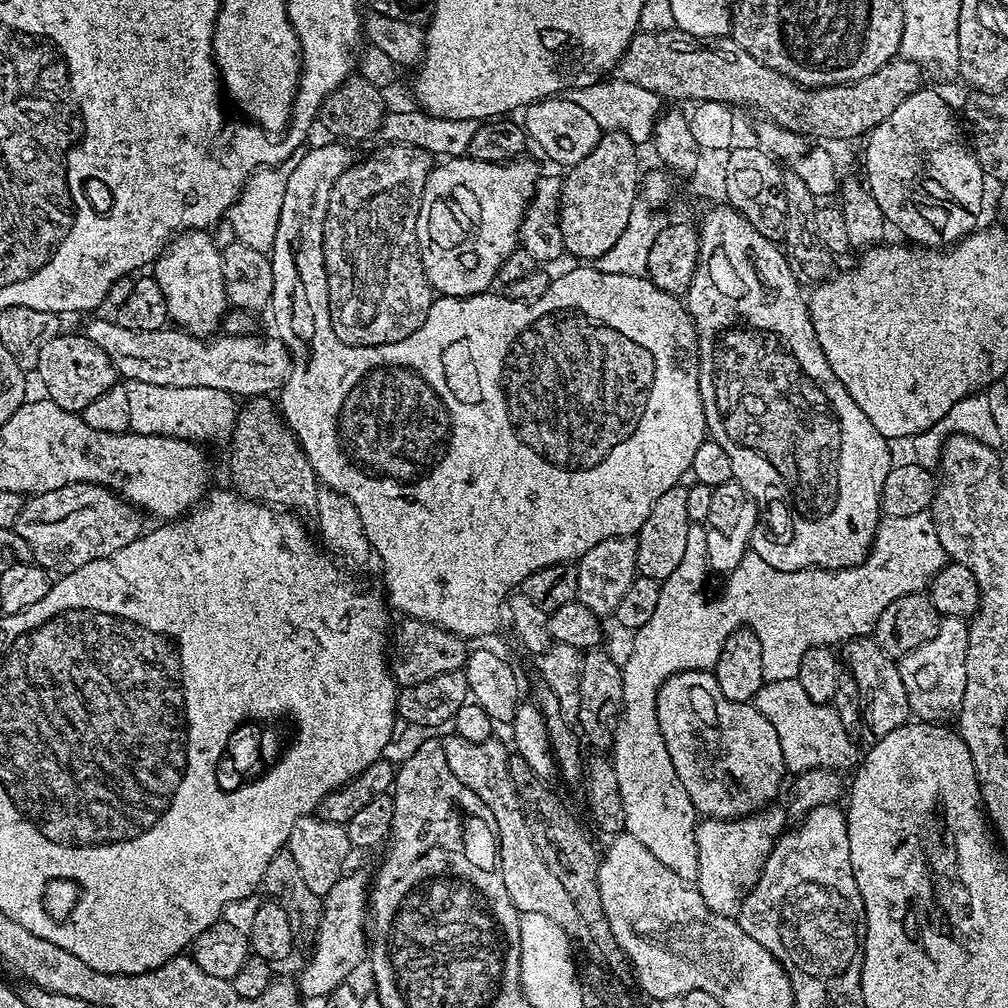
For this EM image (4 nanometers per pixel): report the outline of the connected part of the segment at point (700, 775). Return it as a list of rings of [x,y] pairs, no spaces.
[[[686,670],[685,672],[675,672],[658,690],[656,713],[658,714],[660,733],[666,742],[666,750],[670,754],[670,762],[674,762],[674,770],[678,774],[678,778],[682,782],[686,794],[690,798],[690,802],[695,806],[697,813],[701,817],[713,820],[739,820],[741,816],[750,816],[753,812],[763,809],[775,801],[772,799],[779,794],[780,783],[783,782],[784,776],[786,777],[784,759],[782,758],[782,746],[778,743],[778,734],[774,731],[774,726],[770,726],[770,722],[766,722],[763,714],[756,709],[755,703],[735,704],[734,702],[730,702],[722,694],[715,675],[711,671]]]

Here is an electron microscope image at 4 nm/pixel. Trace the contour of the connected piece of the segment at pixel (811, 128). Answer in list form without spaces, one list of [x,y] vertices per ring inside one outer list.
[[[677,27],[637,32],[620,59],[619,79],[634,82],[634,86],[642,86],[665,101],[672,100],[668,102],[709,100],[729,106],[741,104],[761,112],[761,117],[773,120],[786,130],[798,132],[805,138],[817,136],[820,142],[863,137],[886,122],[897,106],[902,106],[910,94],[919,92],[922,87],[920,65],[903,58],[889,60],[874,74],[851,80],[849,84],[805,88],[746,54],[731,38],[700,42],[695,45],[697,48],[688,48],[693,40],[690,34]]]

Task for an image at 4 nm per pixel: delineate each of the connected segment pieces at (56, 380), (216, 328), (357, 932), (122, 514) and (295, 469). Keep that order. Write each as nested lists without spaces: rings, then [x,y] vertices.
[[[61,334],[50,338],[50,342],[42,346],[42,354],[38,354],[38,366],[34,372],[40,375],[44,383],[43,395],[47,399],[62,406],[62,410],[77,414],[83,413],[84,408],[94,402],[94,398],[102,398],[102,394],[106,394],[106,390],[118,382],[118,373],[110,358],[84,334]]]
[[[204,230],[181,232],[169,240],[167,248],[154,262],[154,275],[158,286],[162,286],[162,298],[166,298],[169,321],[176,328],[201,338],[215,337],[221,331],[222,321],[230,308],[222,278],[221,245],[215,244],[208,235]]]
[[[352,872],[342,875],[338,878],[338,882],[334,882],[334,886],[330,886],[330,890],[323,896],[324,909],[322,910],[322,918],[314,933],[314,943],[312,948],[312,961],[304,968],[304,973],[298,976],[298,987],[301,996],[311,998],[323,998],[328,996],[335,988],[340,987],[349,979],[348,975],[359,966],[365,963],[370,947],[370,936],[366,931],[366,925],[370,920],[370,876],[364,872]]]
[[[67,484],[58,490],[37,492],[31,498],[25,499],[20,506],[14,525],[16,532],[30,542],[32,559],[41,568],[48,569],[52,574],[63,574],[78,570],[78,566],[86,566],[86,562],[94,562],[106,558],[122,546],[130,546],[140,536],[144,535],[146,525],[141,509],[129,504],[123,496],[117,496],[103,484]]]
[[[253,397],[237,411],[236,425],[228,446],[230,446],[230,460],[228,462],[233,474],[233,487],[237,493],[247,500],[265,503],[269,506],[289,508],[291,511],[301,512],[303,515],[314,516],[317,512],[318,498],[321,494],[320,483],[310,460],[296,440],[291,428],[284,422],[279,409],[269,397]]]

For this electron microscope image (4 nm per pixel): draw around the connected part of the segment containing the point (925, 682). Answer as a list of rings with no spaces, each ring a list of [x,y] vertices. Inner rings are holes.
[[[945,616],[938,626],[938,634],[930,642],[922,642],[912,652],[899,657],[902,686],[906,686],[908,707],[913,717],[924,722],[948,722],[955,717],[962,706],[962,694],[966,694],[966,650],[968,649],[969,621],[963,616]]]

